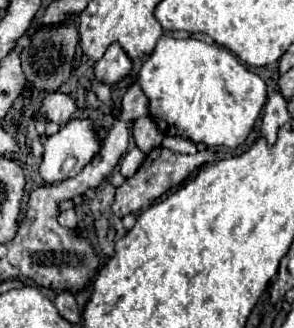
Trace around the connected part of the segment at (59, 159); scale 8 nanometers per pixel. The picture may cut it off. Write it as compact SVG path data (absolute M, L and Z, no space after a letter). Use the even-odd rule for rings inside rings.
M72 119L68 121L58 133L46 137L44 141L44 157L40 163L40 175L46 183L58 183L64 179L70 179L74 175L78 175L90 161L94 155L98 155L100 151L100 141L94 129L94 121L92 119ZM72 159L74 165L70 169L66 169L66 161Z

